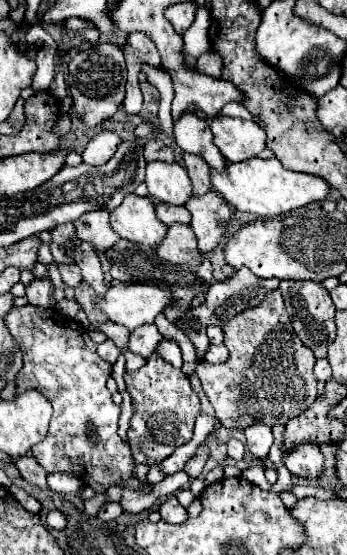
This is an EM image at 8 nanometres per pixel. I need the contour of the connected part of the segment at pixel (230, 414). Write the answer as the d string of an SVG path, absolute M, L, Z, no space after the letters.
M278 289L268 293L258 307L246 309L232 317L228 323L222 325L222 329L226 335L224 345L230 351L228 361L222 365L208 365L206 361L200 361L196 375L200 377L202 389L216 411L216 419L226 429L246 429L254 421L264 421L268 427L274 427L276 423L286 425L288 419L300 415L316 399L318 395L316 391L318 381L314 377L316 357L312 355L312 351L308 351L308 347L304 347L304 343L300 343L300 337L296 337L296 333L292 331L292 323L290 317L286 315L284 301Z

